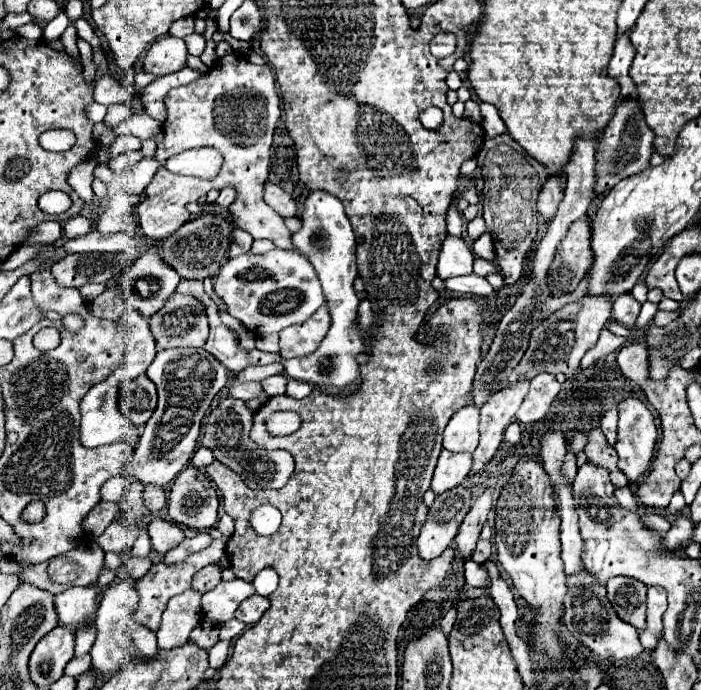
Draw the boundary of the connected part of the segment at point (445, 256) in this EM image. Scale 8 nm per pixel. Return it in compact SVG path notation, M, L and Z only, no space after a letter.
M446 236L438 260L438 276L442 280L450 276L464 276L472 272L472 266L474 266L474 252L464 244L464 240Z

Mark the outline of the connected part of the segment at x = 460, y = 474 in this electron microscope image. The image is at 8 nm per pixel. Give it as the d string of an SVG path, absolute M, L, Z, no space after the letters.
M442 450L434 478L432 478L432 490L436 494L442 494L444 490L450 490L458 486L472 468L472 454L452 454L450 450Z

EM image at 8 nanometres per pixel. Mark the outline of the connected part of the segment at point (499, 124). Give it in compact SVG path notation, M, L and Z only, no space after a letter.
M480 102L480 112L483 118L481 126L486 136L497 136L507 131L502 118L498 116L498 110L492 104Z

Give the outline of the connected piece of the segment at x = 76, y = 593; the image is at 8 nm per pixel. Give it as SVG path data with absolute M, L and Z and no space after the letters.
M98 584L94 586L72 586L60 594L54 596L56 612L60 618L60 624L64 626L90 626L96 616L96 598L98 598Z

